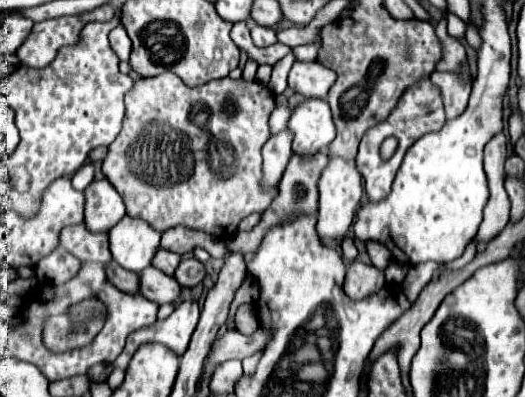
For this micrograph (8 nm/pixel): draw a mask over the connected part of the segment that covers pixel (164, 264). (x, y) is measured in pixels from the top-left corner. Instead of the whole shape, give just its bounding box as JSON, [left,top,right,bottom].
[154,248,182,276]

